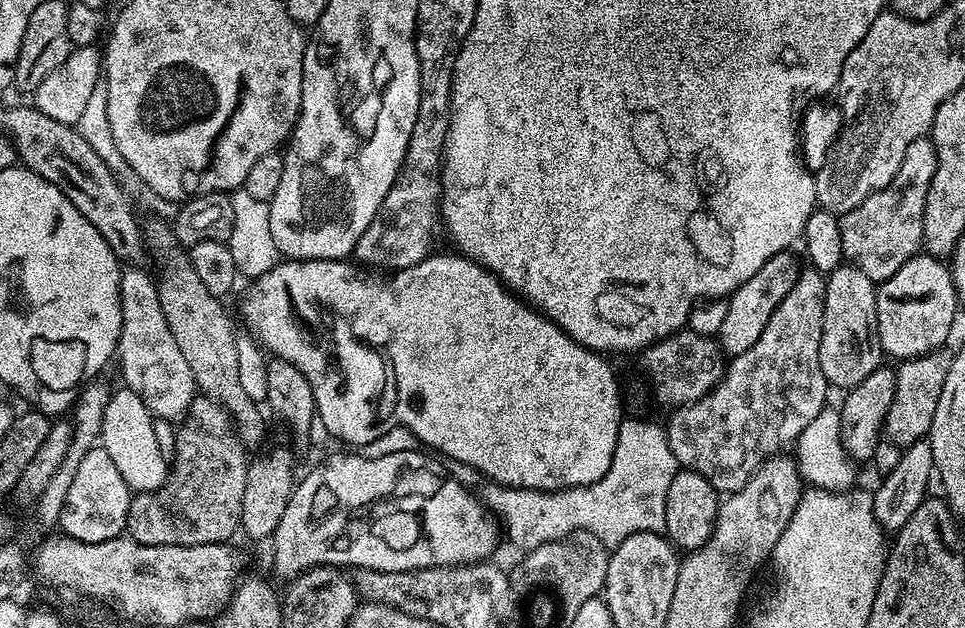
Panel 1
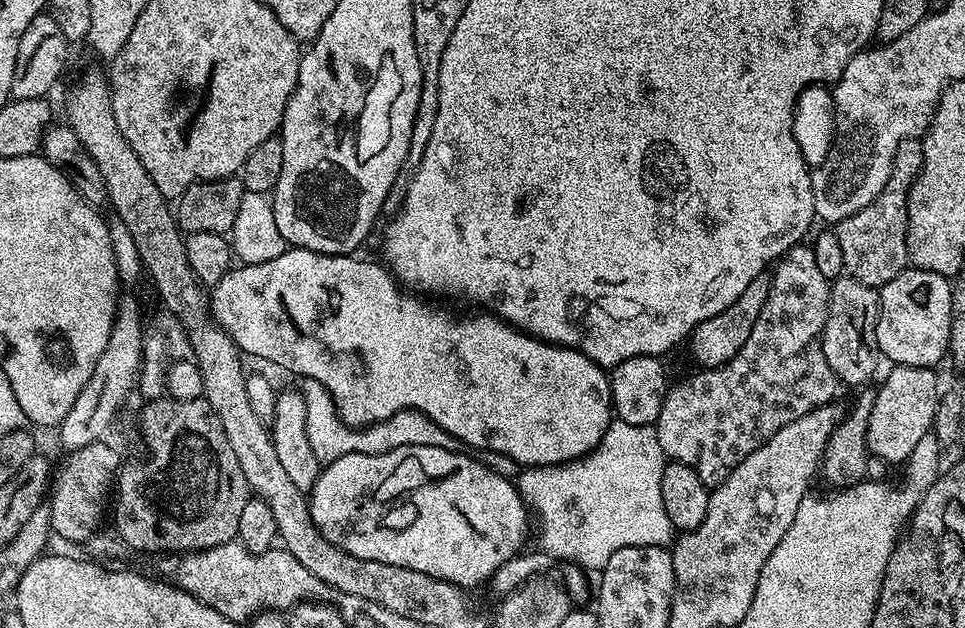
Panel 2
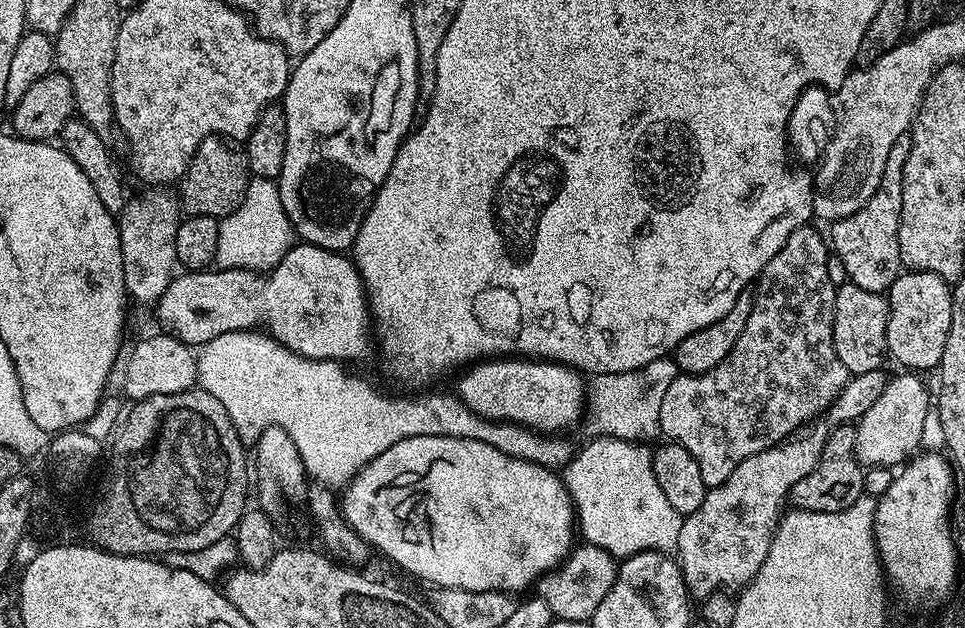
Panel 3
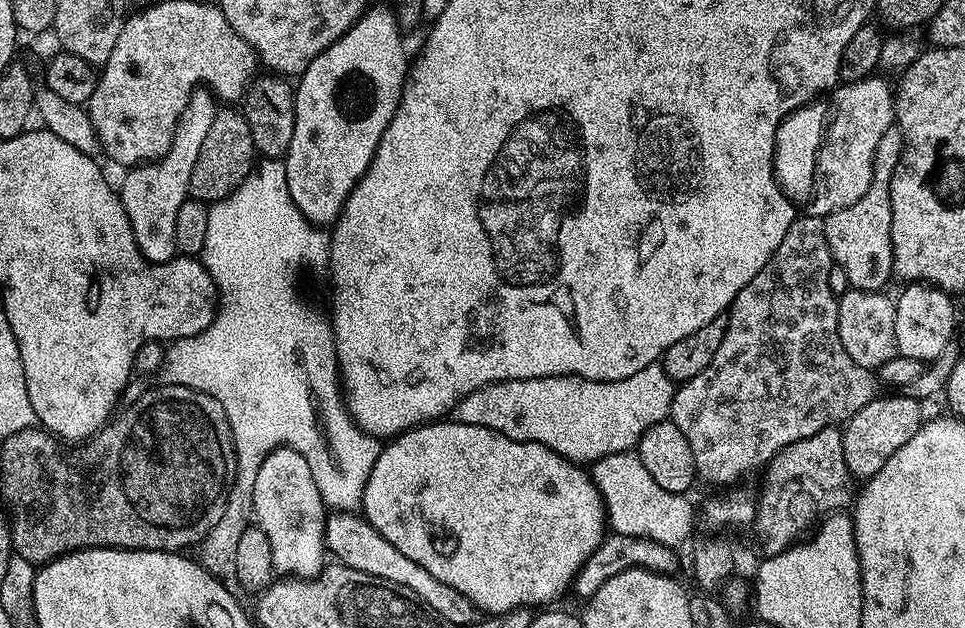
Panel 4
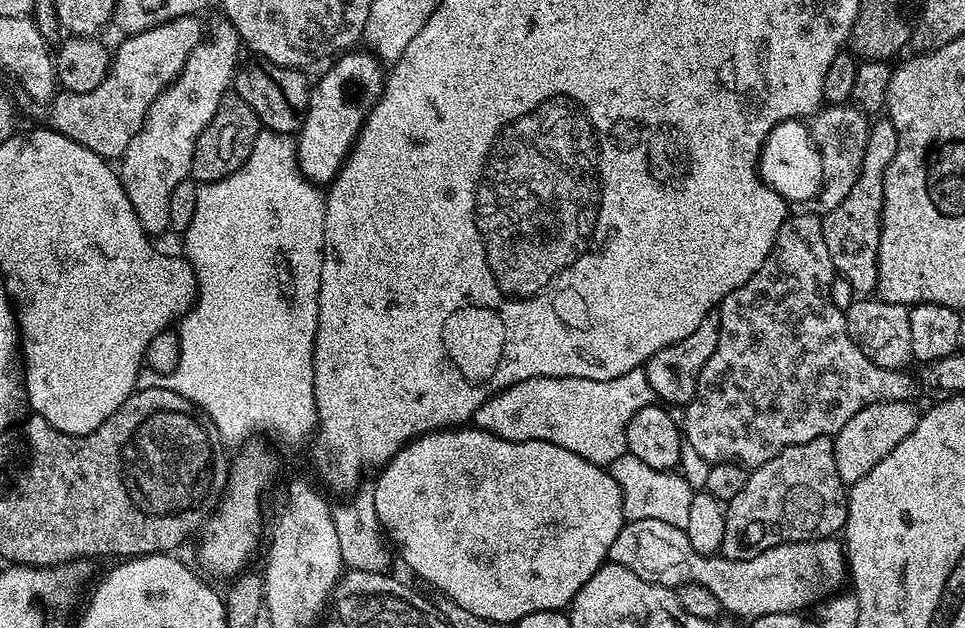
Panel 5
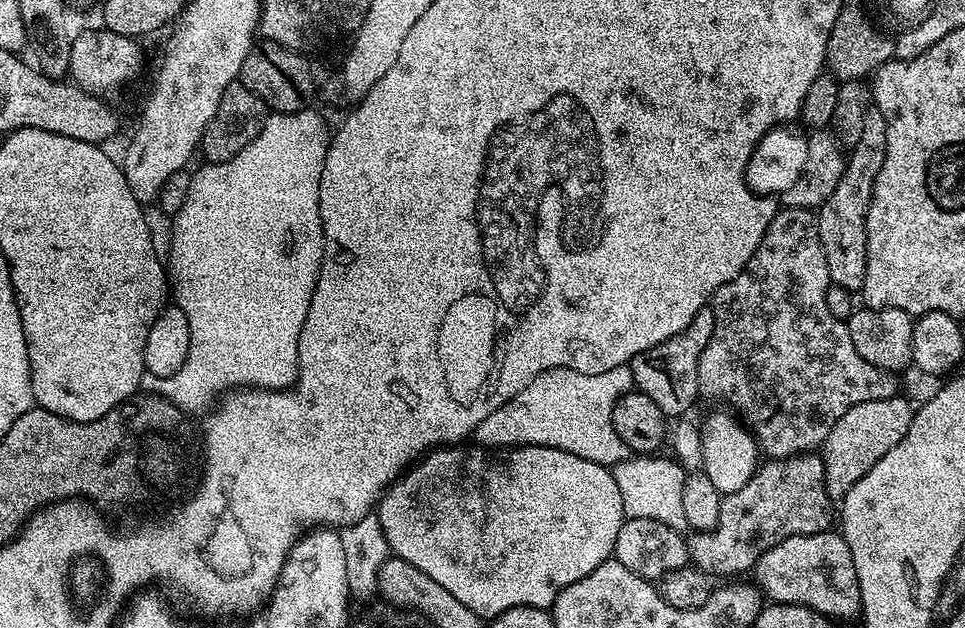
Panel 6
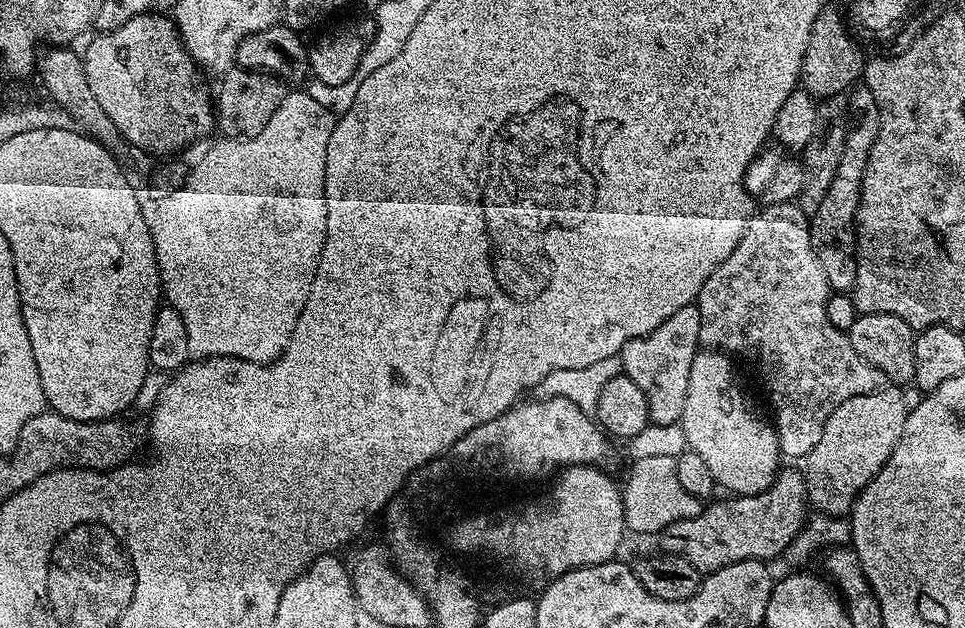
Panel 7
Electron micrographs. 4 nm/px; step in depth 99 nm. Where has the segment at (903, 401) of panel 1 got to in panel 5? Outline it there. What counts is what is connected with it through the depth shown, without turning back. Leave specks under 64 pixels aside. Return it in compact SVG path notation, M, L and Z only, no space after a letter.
M909 402L871 404L858 410L858 414L854 414L854 418L850 418L846 426L842 426L842 430L836 433L832 440L832 449L834 450L834 462L838 466L838 478L844 485L851 486L862 478L866 478L866 474L870 474L870 470L874 470L874 466L878 466L878 462L882 462L882 458L886 458L886 454L890 454L890 450L898 446L898 442L902 442L911 434L918 419L918 412L915 412L912 407L913 405Z

